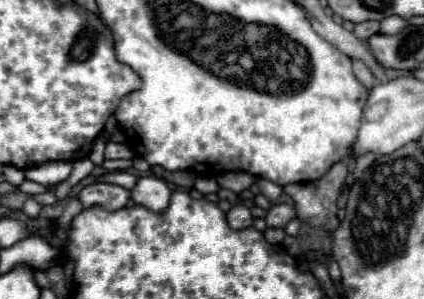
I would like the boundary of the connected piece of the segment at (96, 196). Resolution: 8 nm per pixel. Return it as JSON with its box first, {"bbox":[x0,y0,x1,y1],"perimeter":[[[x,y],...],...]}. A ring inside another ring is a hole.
{"bbox":[77,183,129,211],"perimeter":[[[93,183],[93,185],[83,187],[77,193],[77,199],[81,201],[83,209],[99,205],[107,211],[117,211],[117,209],[125,207],[125,203],[129,199],[129,191],[119,185],[111,185],[111,183]]]}

